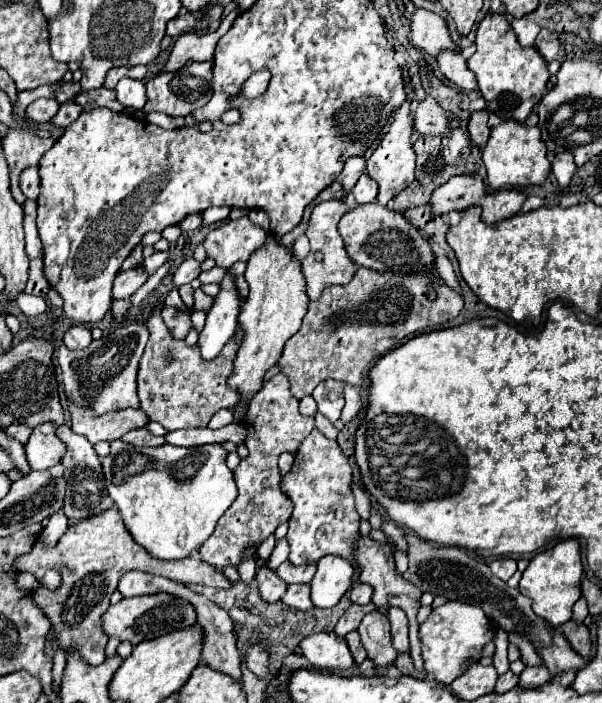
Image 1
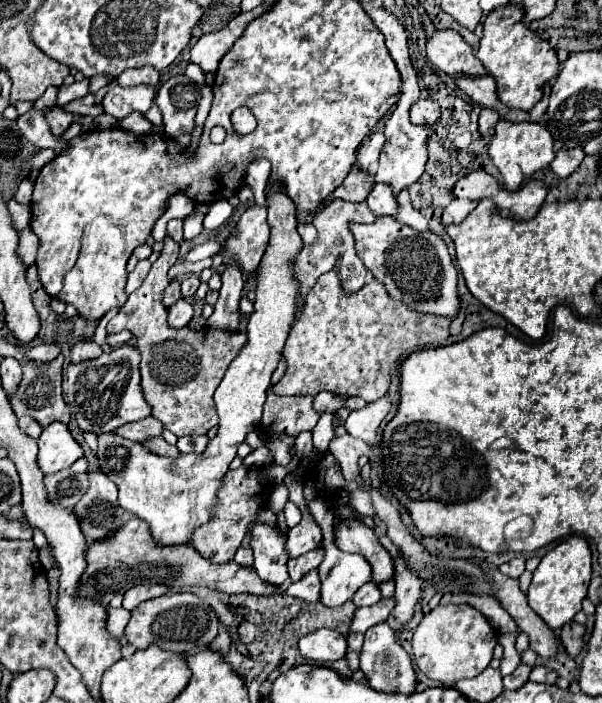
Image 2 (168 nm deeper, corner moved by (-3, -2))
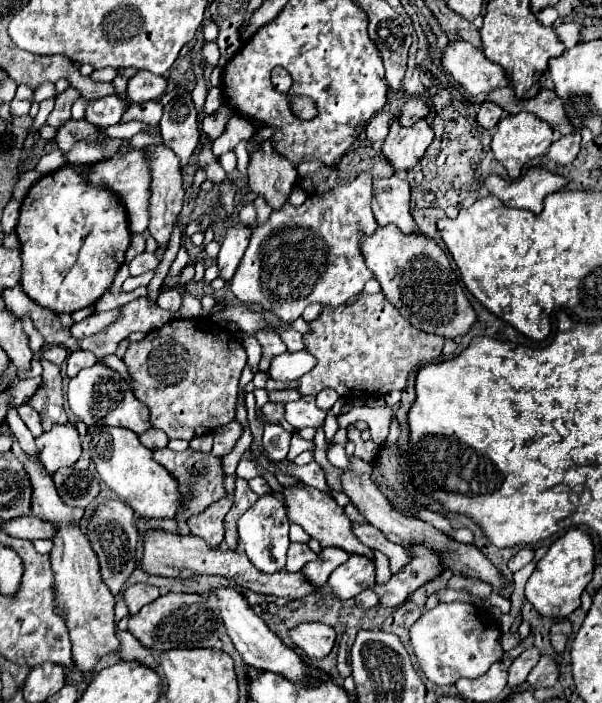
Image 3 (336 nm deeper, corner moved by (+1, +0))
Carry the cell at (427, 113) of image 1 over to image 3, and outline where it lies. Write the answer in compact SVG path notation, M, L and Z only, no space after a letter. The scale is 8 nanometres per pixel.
M409 99L403 107L401 107L401 125L403 127L411 127L415 121L425 119L429 115L429 105L421 99Z

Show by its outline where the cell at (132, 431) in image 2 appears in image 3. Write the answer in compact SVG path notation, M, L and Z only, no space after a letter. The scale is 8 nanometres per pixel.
M149 427L145 433L141 433L139 435L139 439L141 439L141 443L147 447L147 449L159 449L159 447L167 447L167 441L169 441L169 437L165 435L165 431L161 431L161 429L155 429L155 427Z

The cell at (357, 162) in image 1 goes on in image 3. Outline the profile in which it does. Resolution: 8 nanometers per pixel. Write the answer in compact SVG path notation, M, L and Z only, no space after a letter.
M385 109L385 111L379 111L377 115L371 117L367 129L365 129L365 135L367 135L367 141L373 143L375 147L381 147L387 133L389 133L389 121L391 121L391 113Z

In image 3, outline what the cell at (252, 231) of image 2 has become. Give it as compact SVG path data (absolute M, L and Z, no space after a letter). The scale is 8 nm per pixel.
M257 197L257 199L253 201L253 207L255 207L255 211L257 211L257 219L255 219L255 223L253 223L253 225L249 225L251 229L255 229L255 227L263 225L263 223L269 219L271 211L273 211L273 209L265 203L265 199L263 199L263 197Z

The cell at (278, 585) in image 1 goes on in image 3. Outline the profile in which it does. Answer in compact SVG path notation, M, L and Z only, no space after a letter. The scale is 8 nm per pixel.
M263 495L259 497L257 505L243 513L239 519L239 539L243 543L243 549L249 557L249 561L263 573L277 573L285 569L285 557L287 557L287 547L289 547L289 519L283 501L279 501L273 495Z

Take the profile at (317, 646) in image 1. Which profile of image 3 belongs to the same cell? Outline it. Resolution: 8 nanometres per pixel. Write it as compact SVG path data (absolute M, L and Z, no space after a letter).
M301 623L289 631L289 637L311 659L323 659L335 645L335 631L325 623Z

